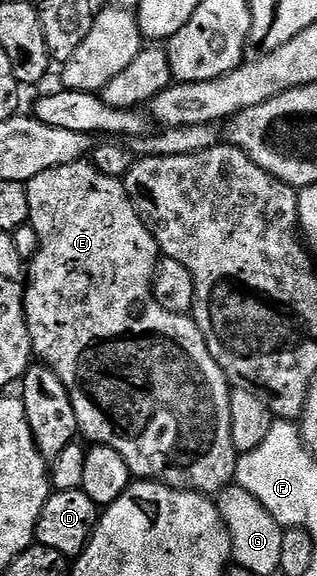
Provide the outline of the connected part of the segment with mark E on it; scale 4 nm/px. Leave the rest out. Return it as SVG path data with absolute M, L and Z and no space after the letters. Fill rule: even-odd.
M82 158L76 160L74 164L62 164L51 170L45 170L41 174L37 174L37 178L28 180L26 186L27 193L29 194L29 222L33 226L33 230L37 230L37 238L39 239L39 249L35 257L29 261L29 275L26 277L26 280L28 280L23 288L23 309L25 310L25 318L29 326L31 350L42 363L55 371L57 378L61 378L65 390L69 390L69 398L73 402L73 414L77 414L80 433L82 433L84 437L87 435L88 438L91 439L90 443L92 445L104 444L113 450L117 450L117 454L121 454L121 458L125 458L125 466L129 466L132 477L138 478L139 480L153 480L160 484L167 484L171 488L186 488L192 492L201 492L204 494L218 494L222 492L223 489L228 487L235 479L235 461L237 459L237 453L233 446L233 422L231 421L232 385L229 383L225 373L221 370L221 366L213 358L213 354L209 354L209 346L205 342L199 325L195 323L194 319L192 319L190 315L178 316L177 314L169 314L169 310L165 310L155 301L153 285L155 282L155 269L158 268L161 259L159 244L153 238L153 234L145 226L145 222L139 216L139 211L133 206L133 202L125 190L122 179L118 176L101 174L101 170L97 170L94 164Z

